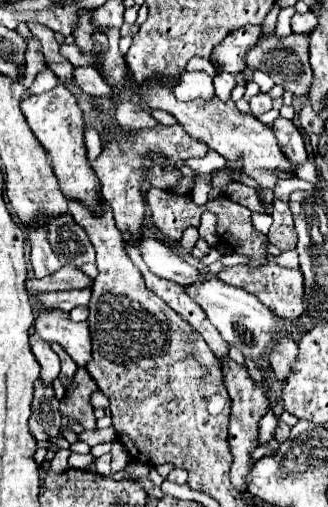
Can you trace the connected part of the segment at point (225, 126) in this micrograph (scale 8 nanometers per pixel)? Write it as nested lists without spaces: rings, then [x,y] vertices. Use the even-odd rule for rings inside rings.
[[[152,82],[146,88],[140,88],[138,94],[146,100],[146,104],[150,108],[170,112],[184,126],[184,130],[190,136],[206,142],[212,150],[222,154],[226,160],[230,160],[230,162],[242,160],[242,172],[246,172],[246,176],[250,176],[260,188],[268,188],[274,192],[276,182],[280,180],[276,176],[276,170],[286,172],[290,178],[296,176],[296,170],[290,166],[290,160],[286,160],[286,156],[282,156],[276,136],[268,124],[262,124],[258,118],[254,118],[250,114],[242,114],[232,100],[220,102],[218,98],[214,98],[214,100],[180,102],[174,98],[172,88],[174,88],[174,84],[170,84],[170,82],[166,82],[166,84]]]

